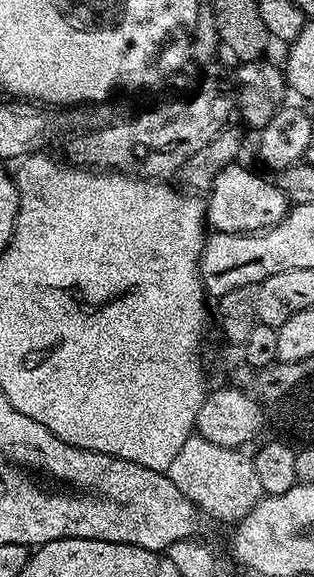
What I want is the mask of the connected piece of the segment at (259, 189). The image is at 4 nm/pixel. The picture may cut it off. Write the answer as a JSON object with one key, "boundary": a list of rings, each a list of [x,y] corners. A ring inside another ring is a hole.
{"boundary":[[[241,164],[226,167],[214,180],[212,189],[206,194],[206,222],[213,231],[221,234],[255,234],[258,230],[269,230],[286,217],[290,209],[290,201],[279,189],[275,181],[267,182],[260,174],[247,170]]]}

